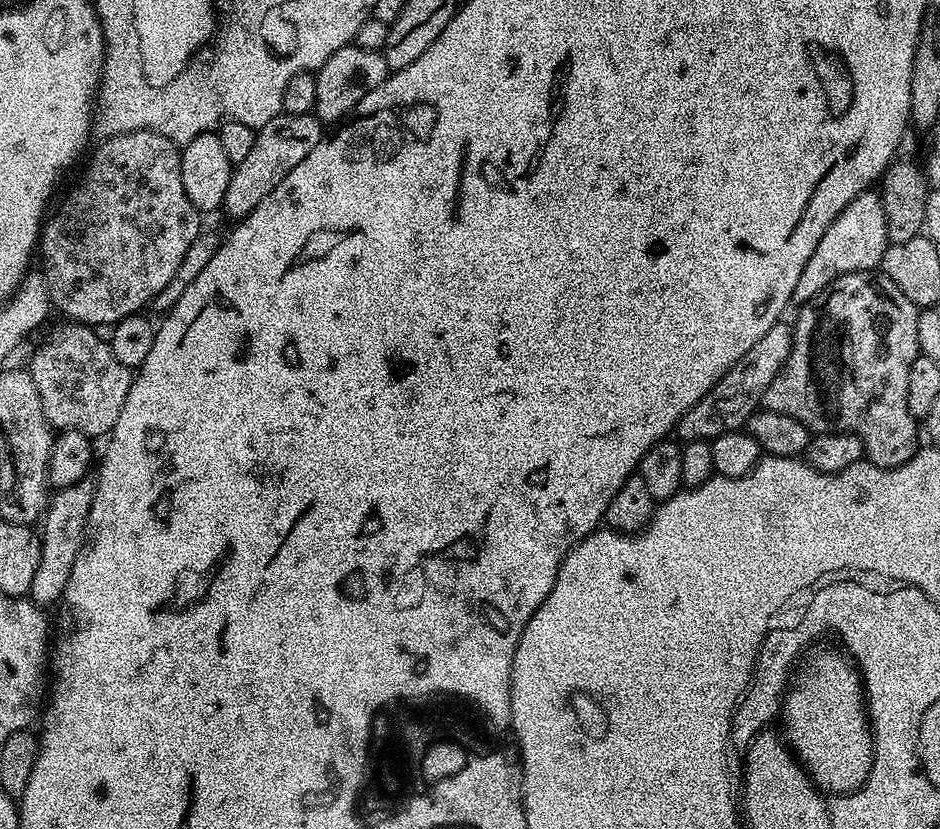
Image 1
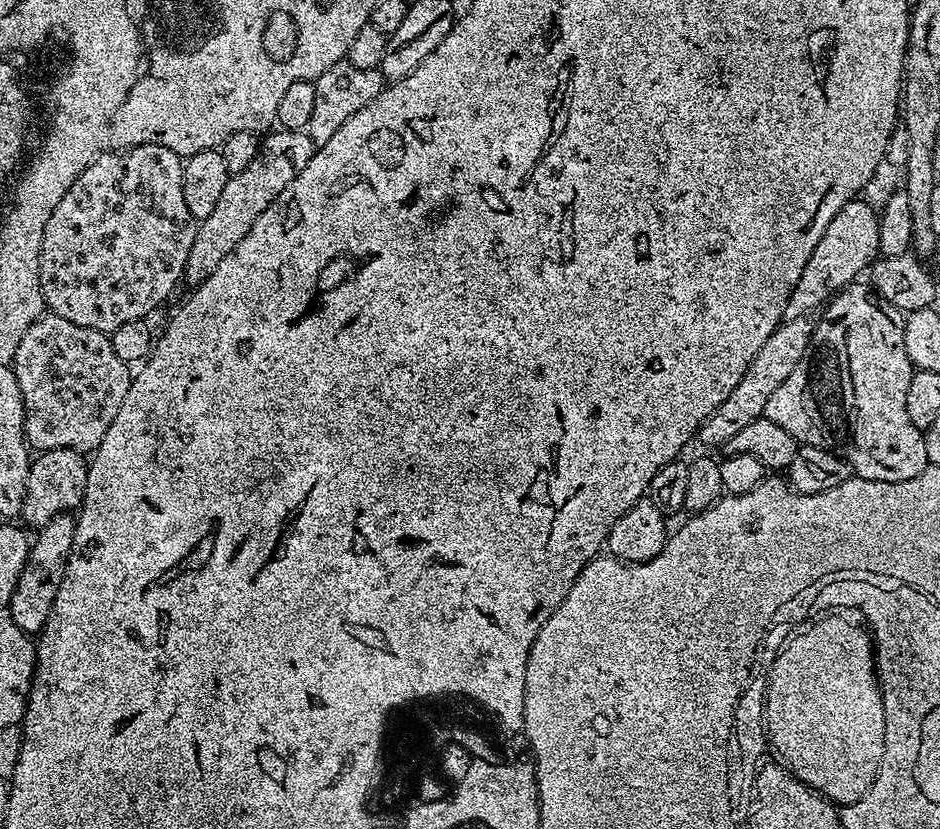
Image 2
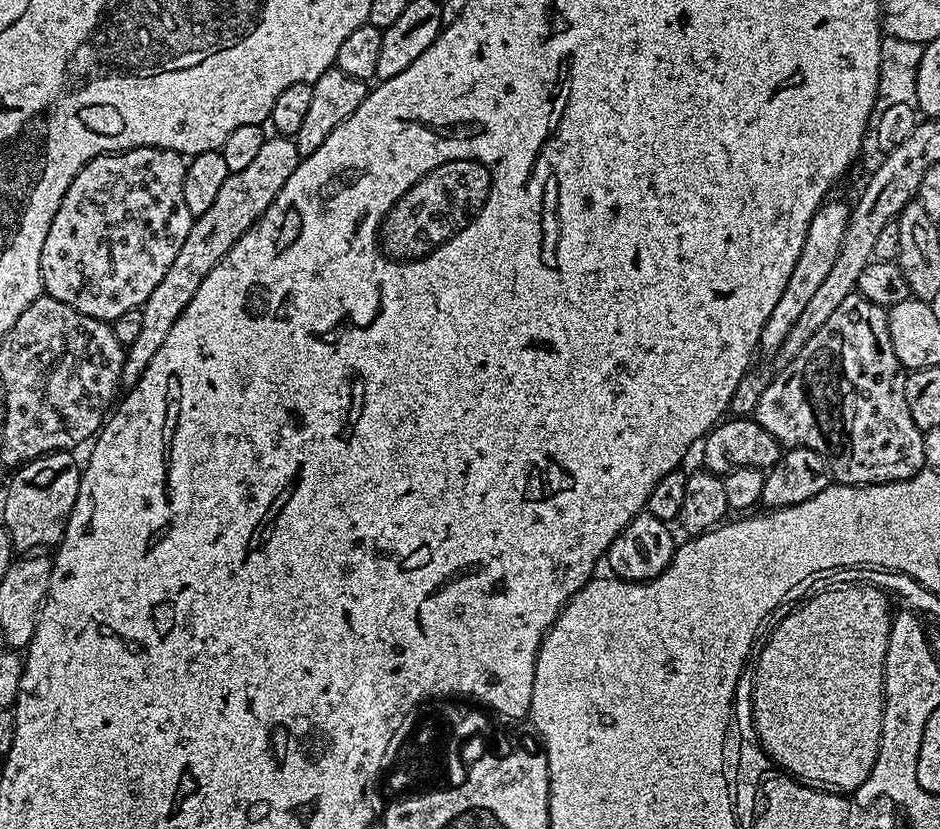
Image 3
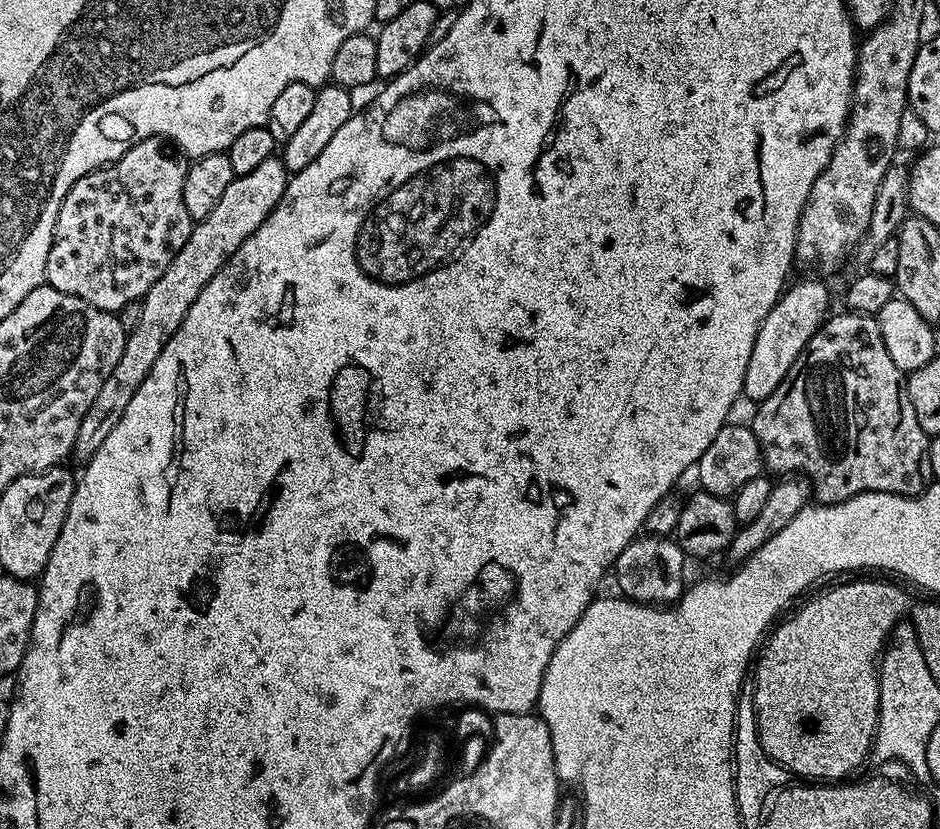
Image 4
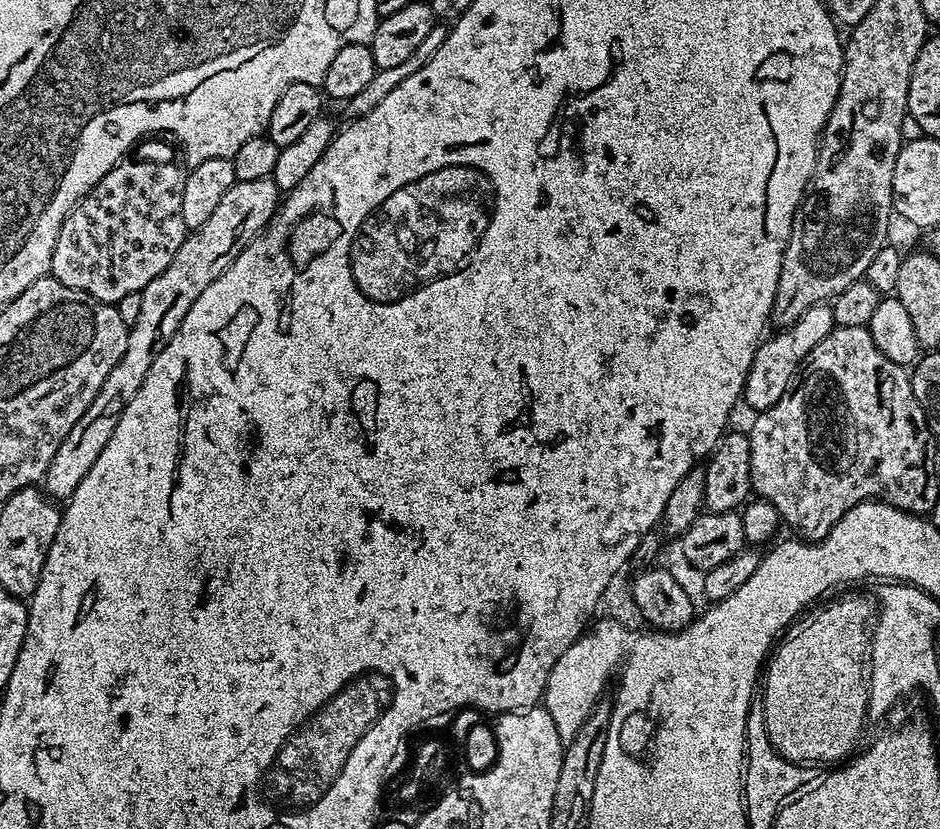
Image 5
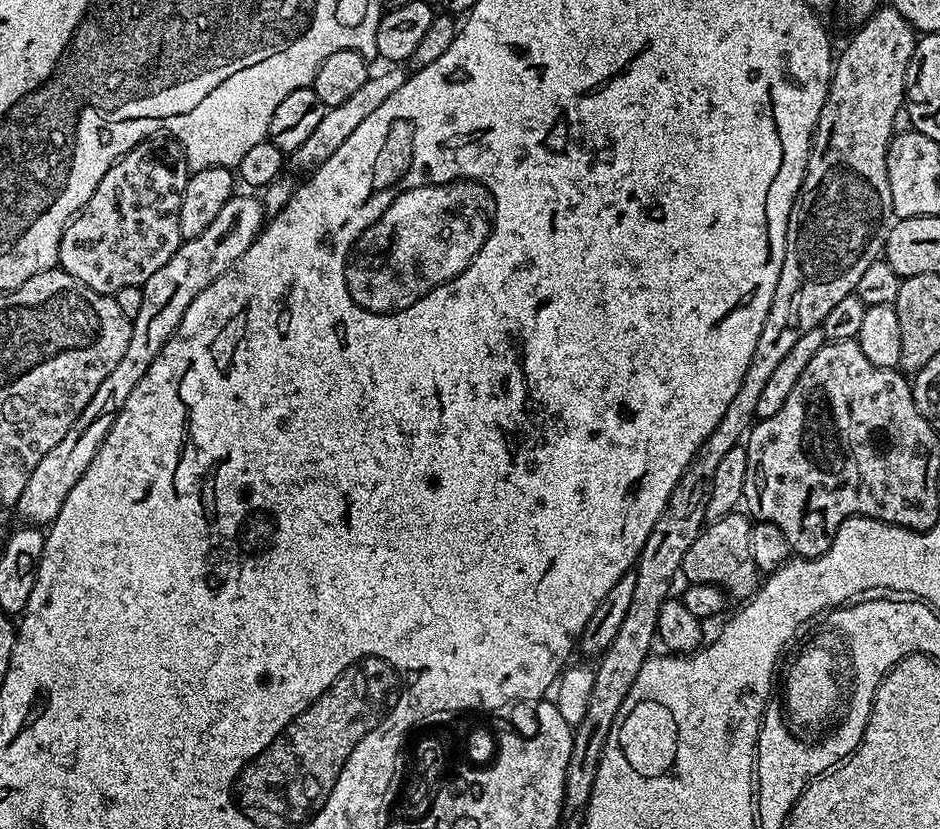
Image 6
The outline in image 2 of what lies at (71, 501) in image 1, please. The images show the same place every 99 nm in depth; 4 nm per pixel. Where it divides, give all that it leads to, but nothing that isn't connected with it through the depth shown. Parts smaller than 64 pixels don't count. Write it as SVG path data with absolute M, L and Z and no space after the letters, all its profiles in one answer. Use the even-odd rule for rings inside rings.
M59 514L50 518L50 522L39 525L35 529L36 536L34 532L31 537L26 564L18 574L14 592L7 606L14 622L18 622L18 626L22 626L26 633L39 633L48 620L50 610L54 606L54 594L58 594L58 586L64 577L75 529L76 521L71 515Z

